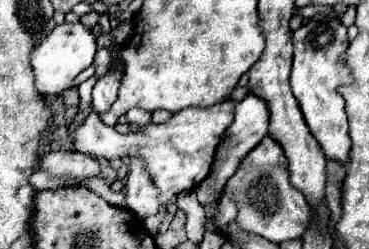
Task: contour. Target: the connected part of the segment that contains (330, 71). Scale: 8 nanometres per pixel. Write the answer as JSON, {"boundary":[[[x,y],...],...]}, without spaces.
{"boundary":[[[311,18],[297,32],[293,32],[293,72],[291,88],[293,96],[299,102],[303,118],[311,134],[321,144],[323,152],[331,160],[347,162],[351,140],[347,134],[347,116],[343,110],[343,98],[337,92],[337,86],[351,82],[349,68],[341,62],[341,54],[347,50],[347,28],[335,18]]]}

